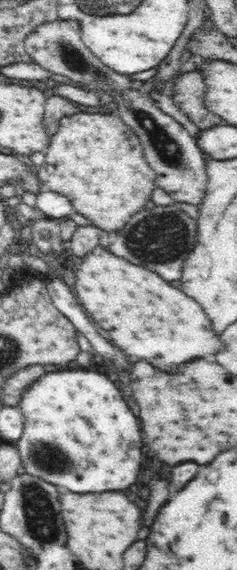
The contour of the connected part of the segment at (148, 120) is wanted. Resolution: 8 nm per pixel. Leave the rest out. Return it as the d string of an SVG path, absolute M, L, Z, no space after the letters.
M59 17L55 22L41 24L23 41L25 53L29 54L31 61L49 74L67 78L73 87L111 96L117 108L114 114L118 115L141 140L146 161L157 174L158 188L181 202L189 202L196 206L204 202L208 176L204 168L203 153L197 146L196 138L171 114L163 112L149 93L135 90L129 75L119 75L98 60L80 37L78 23Z

